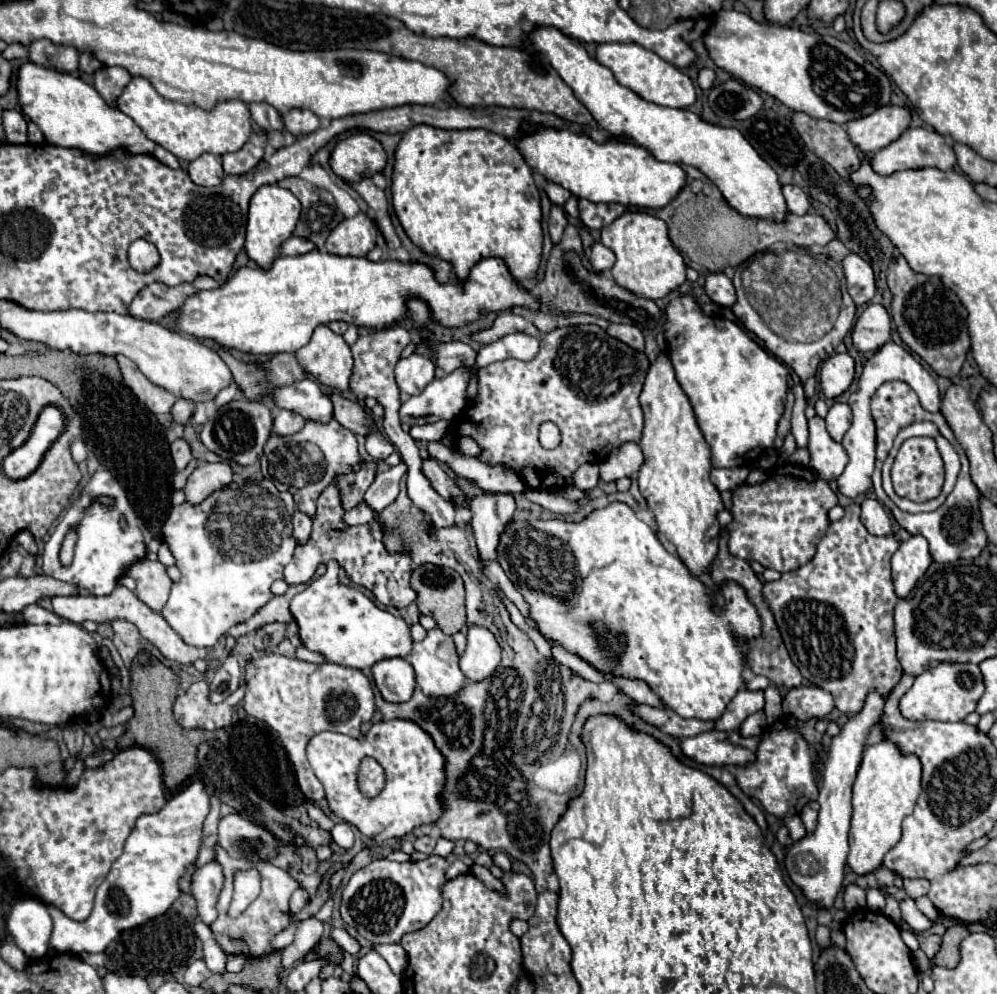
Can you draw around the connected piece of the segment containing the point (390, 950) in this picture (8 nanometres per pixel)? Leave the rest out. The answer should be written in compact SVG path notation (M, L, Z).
M380 944L380 946L376 946L376 952L386 958L388 966L392 968L394 974L398 974L398 976L402 974L402 970L406 966L406 952L400 944Z

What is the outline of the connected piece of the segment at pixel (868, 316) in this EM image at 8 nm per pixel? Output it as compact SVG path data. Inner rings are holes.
M868 304L868 308L858 316L852 330L852 342L860 352L878 350L890 340L892 322L882 304Z

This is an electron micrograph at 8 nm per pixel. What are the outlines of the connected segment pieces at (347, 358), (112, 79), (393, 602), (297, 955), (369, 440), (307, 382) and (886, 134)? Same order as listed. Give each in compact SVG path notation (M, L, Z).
M318 326L312 340L296 352L296 360L308 376L316 382L350 394L348 382L352 378L352 352L328 326Z
M100 68L94 74L94 88L100 92L100 96L110 104L116 106L118 96L122 94L124 86L132 80L128 70L124 68Z
M334 480L322 490L322 494L316 500L312 534L308 542L304 542L302 546L296 546L292 562L284 568L284 580L288 584L308 584L320 564L328 564L330 560L336 560L344 568L346 576L354 584L368 588L380 604L392 606L392 608L406 608L412 602L416 602L416 592L410 586L412 554L408 550L402 550L402 552L386 550L384 546L386 528L380 520L372 520L362 526L348 526L344 522L344 512L346 510L342 506L338 482Z
M314 916L300 922L294 942L290 946L286 946L286 950L282 952L282 966L292 968L296 960L300 960L306 952L310 952L314 948L314 944L322 938L322 932L324 932L324 924Z
M374 426L372 434L366 436L366 452L376 460L386 460L394 452L394 446Z
M304 378L290 386L276 386L268 400L278 408L302 414L306 420L326 422L332 418L332 402L310 378Z
M880 106L880 110L852 120L848 124L848 136L860 152L874 154L900 138L900 134L910 126L910 120L912 116L904 106Z

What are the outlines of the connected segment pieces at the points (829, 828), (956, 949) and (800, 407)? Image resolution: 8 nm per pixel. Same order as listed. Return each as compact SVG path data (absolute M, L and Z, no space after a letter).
M870 692L860 714L848 720L842 732L832 738L832 744L824 762L822 786L818 796L818 804L820 804L818 826L812 834L806 834L802 840L794 842L788 848L784 858L784 866L790 880L802 890L806 900L812 902L816 910L830 910L834 906L838 892L842 890L846 856L848 856L848 828L850 828L850 814L852 814L852 802L850 802L852 782L856 778L856 770L862 760L862 750L864 750L868 730L880 720L882 706L884 706L884 698Z
M952 926L946 930L942 946L934 958L932 964L936 966L944 966L944 968L952 968L958 966L960 962L960 942L970 934L970 930L966 926Z
M792 390L792 392L796 396L794 416L792 416L792 434L794 434L798 446L806 446L808 444L808 420L804 416L806 396L804 396L804 390Z

